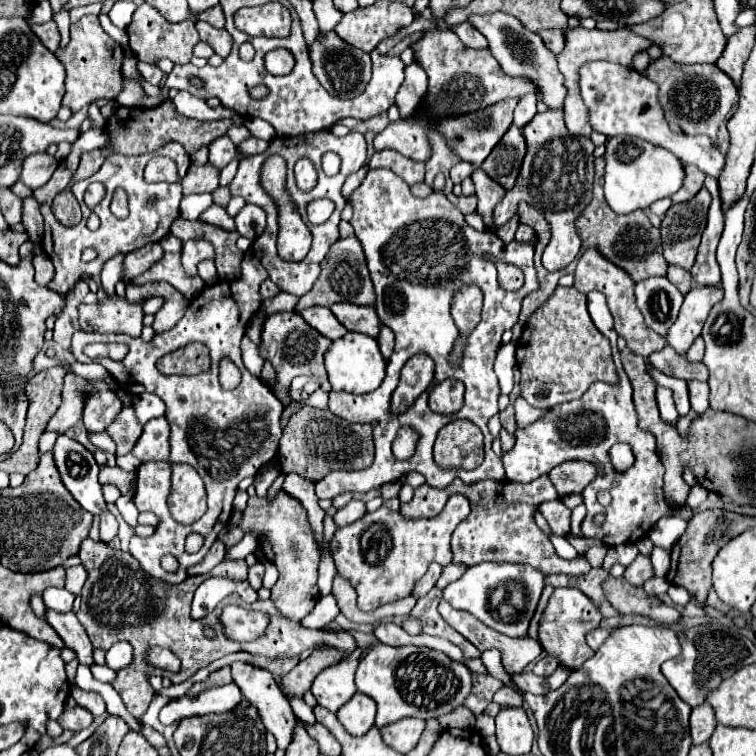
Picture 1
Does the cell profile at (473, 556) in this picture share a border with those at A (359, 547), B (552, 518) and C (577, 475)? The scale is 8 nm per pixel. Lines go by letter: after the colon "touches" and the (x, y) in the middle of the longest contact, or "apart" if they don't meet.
A: touches (439, 513)
B: touches (546, 501)
C: touches (553, 485)

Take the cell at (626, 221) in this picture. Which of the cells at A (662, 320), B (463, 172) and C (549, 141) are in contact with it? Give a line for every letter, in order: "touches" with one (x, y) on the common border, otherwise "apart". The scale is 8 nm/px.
A: touches (650, 277)
B: apart
C: touches (585, 206)

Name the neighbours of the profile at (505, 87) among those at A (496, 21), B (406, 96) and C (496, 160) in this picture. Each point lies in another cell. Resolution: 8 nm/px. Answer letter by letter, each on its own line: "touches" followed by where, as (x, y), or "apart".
A: touches (510, 75)
B: touches (425, 90)
C: apart

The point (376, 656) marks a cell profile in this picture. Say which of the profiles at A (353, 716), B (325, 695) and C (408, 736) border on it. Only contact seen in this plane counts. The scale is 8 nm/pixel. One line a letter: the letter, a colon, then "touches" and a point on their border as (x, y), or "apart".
A: touches (373, 701)
B: touches (354, 677)
C: touches (404, 717)

